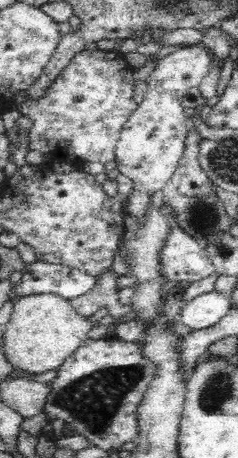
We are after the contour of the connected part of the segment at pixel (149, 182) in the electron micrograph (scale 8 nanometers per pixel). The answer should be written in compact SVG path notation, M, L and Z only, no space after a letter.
M202 44L184 45L179 50L157 60L147 81L147 91L142 102L124 123L115 150L115 162L121 174L133 180L134 193L127 198L129 202L124 213L140 216L150 204L153 193L162 190L174 176L178 161L185 149L185 138L190 129L184 115L182 98L192 86L199 86L208 74L213 62L213 54Z

